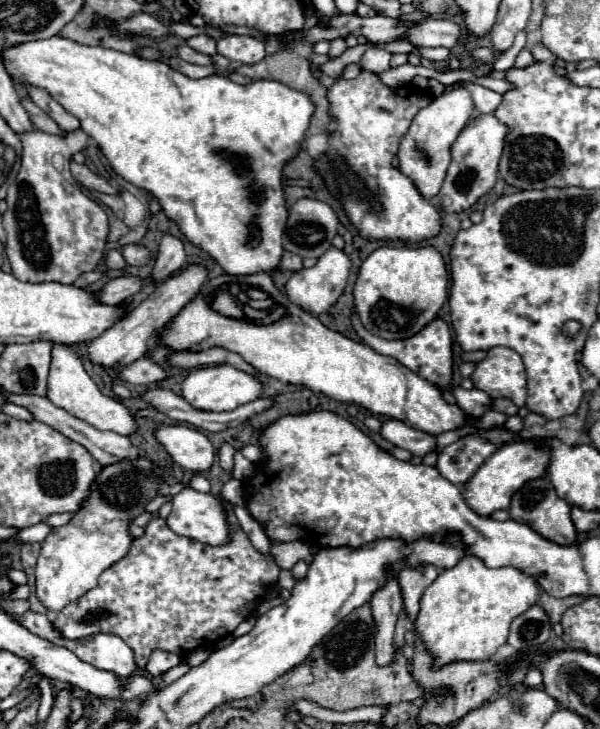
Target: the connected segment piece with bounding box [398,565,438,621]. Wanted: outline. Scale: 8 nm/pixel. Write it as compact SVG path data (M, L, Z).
M420 565L420 567L404 567L398 573L398 581L402 587L402 597L404 597L404 607L414 621L418 615L418 601L424 593L424 589L438 577L438 567L434 565Z

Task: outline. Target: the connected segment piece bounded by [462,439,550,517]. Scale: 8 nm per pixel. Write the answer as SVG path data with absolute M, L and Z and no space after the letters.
M524 439L524 441L512 441L502 445L492 457L484 461L484 465L474 473L474 477L464 485L462 495L466 497L466 503L478 513L488 517L496 509L508 509L510 499L522 483L530 479L538 479L546 475L546 469L550 465L550 449L536 441L536 439Z

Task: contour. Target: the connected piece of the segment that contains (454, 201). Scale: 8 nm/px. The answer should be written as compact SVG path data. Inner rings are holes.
M494 113L478 115L464 127L464 131L460 133L460 137L456 139L456 143L452 147L452 163L448 167L442 189L436 195L438 209L442 209L446 213L466 211L484 193L488 193L494 187L494 183L498 179L498 163L502 157L506 135L508 135L508 127L504 123L500 123Z

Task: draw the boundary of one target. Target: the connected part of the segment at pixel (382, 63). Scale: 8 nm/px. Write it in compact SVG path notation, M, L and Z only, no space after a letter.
M368 47L360 63L361 70L374 73L390 69L390 53L382 47Z

